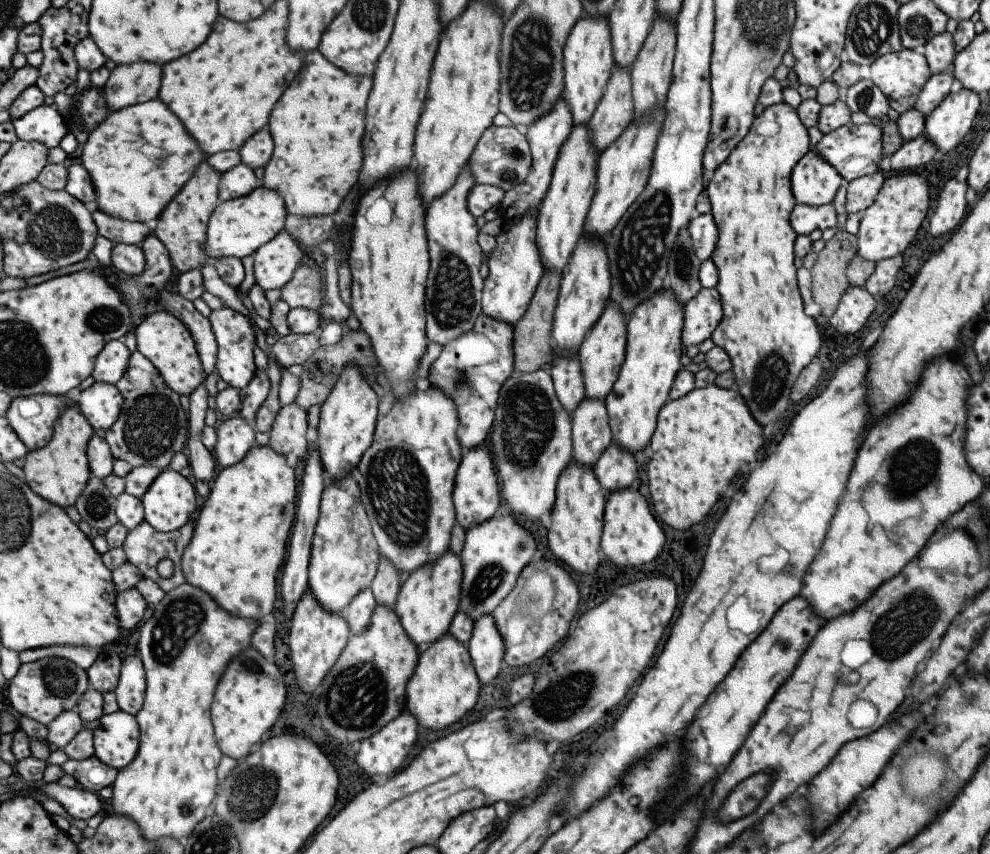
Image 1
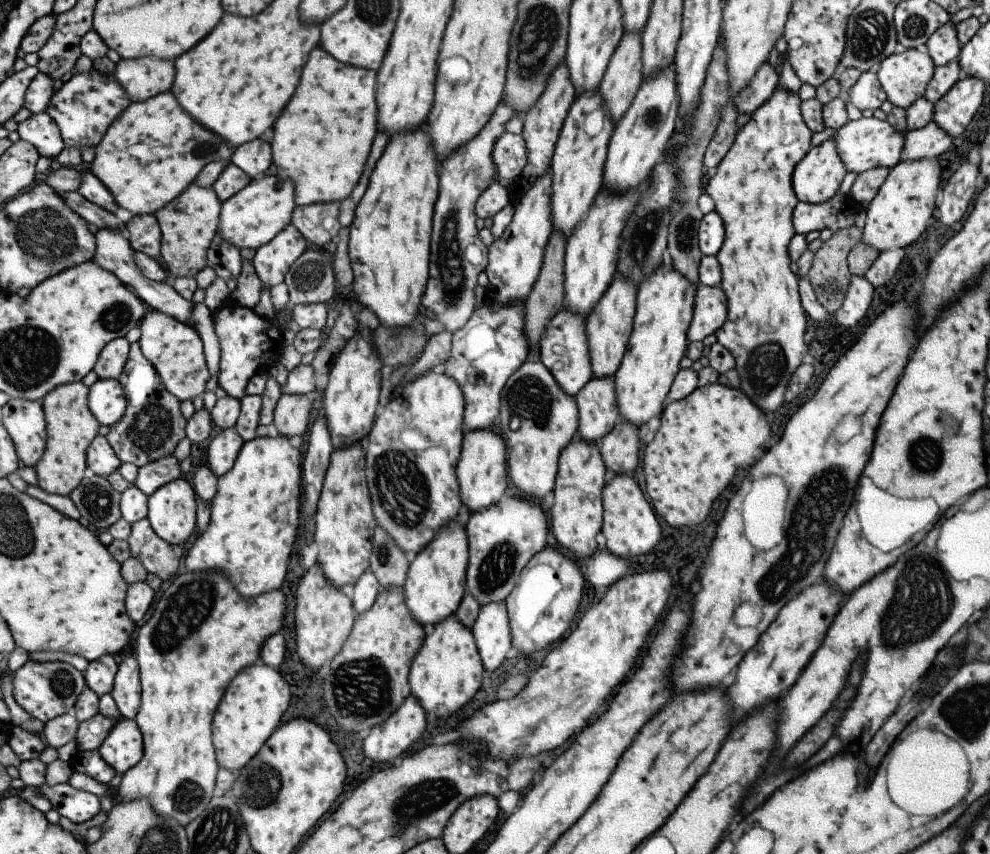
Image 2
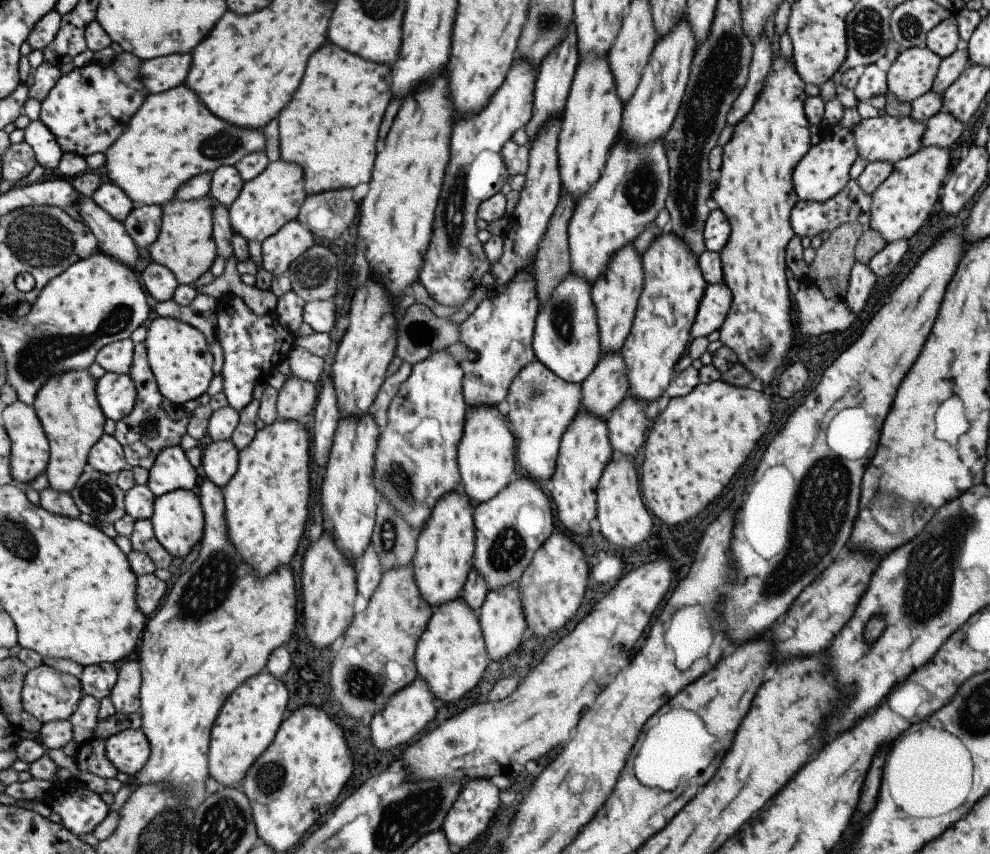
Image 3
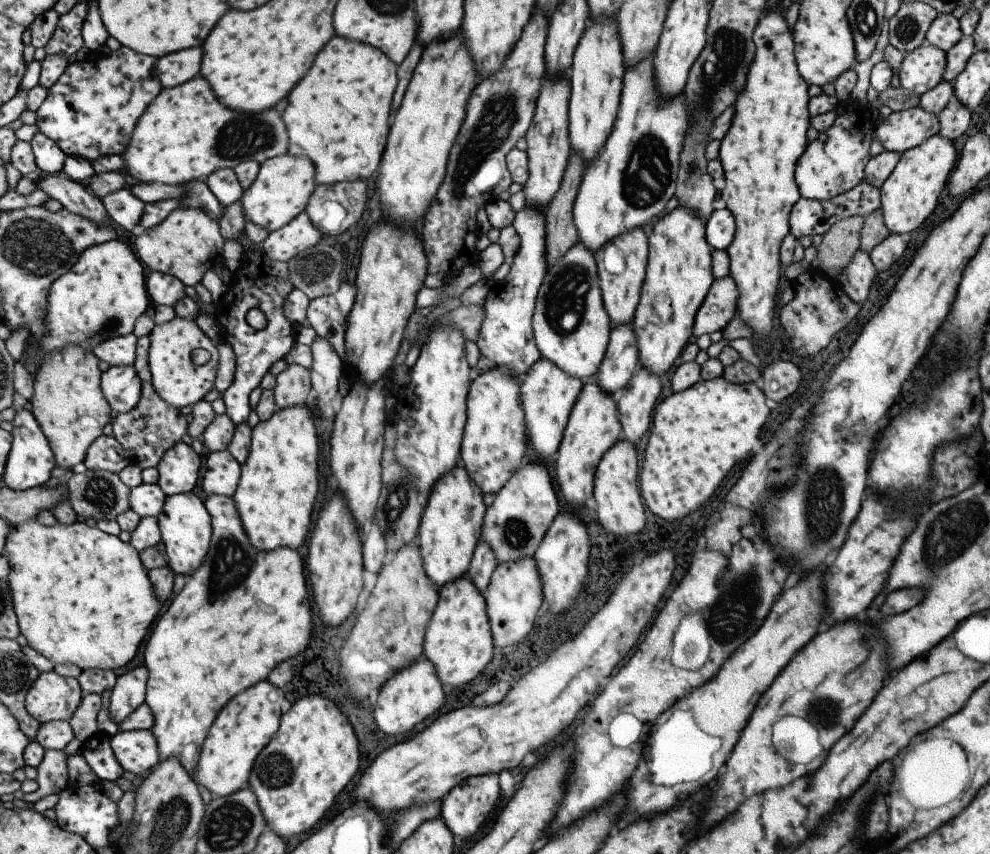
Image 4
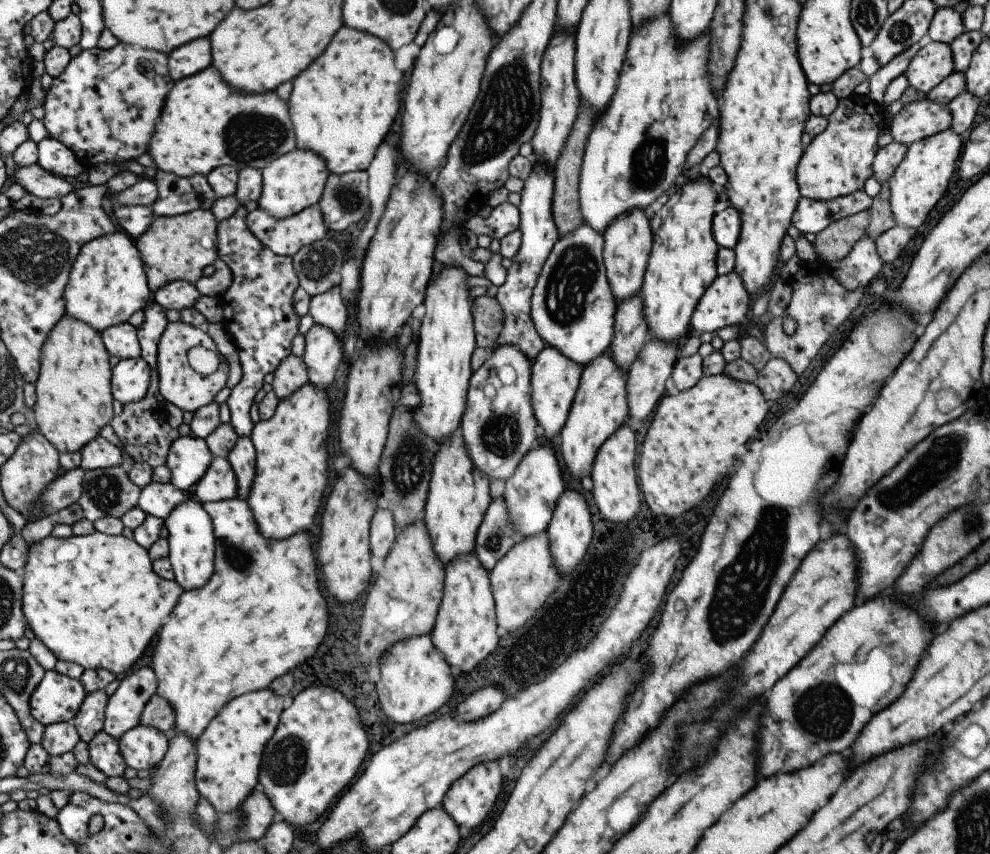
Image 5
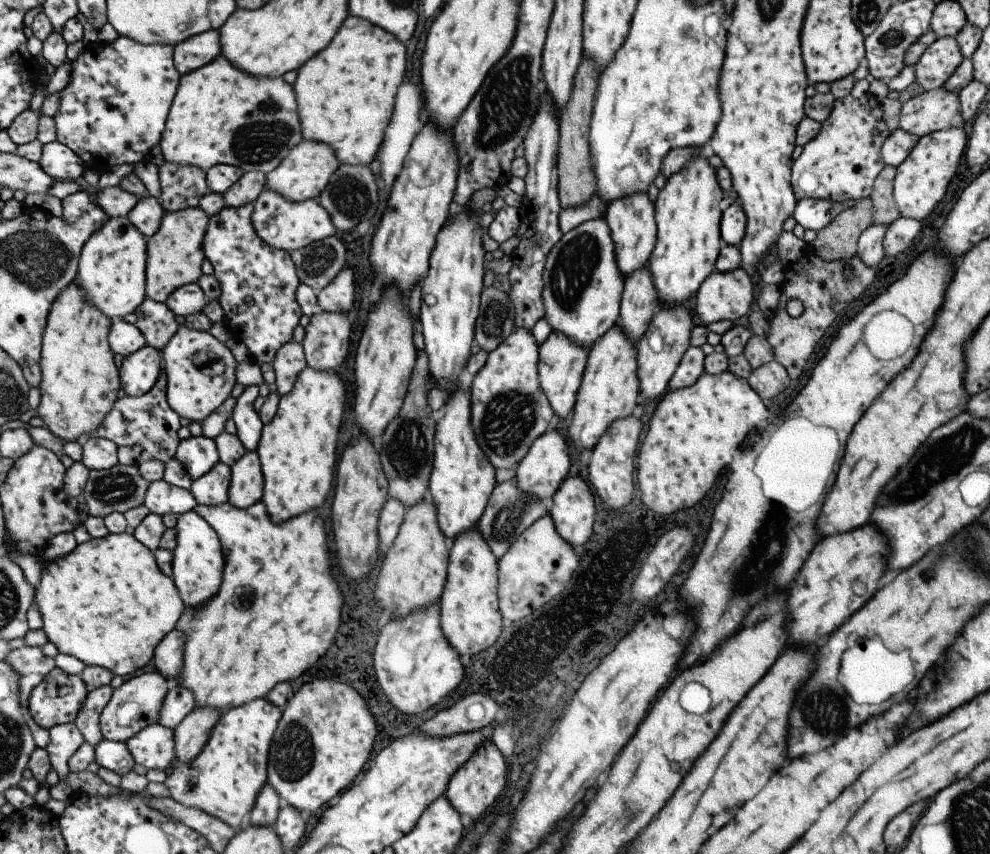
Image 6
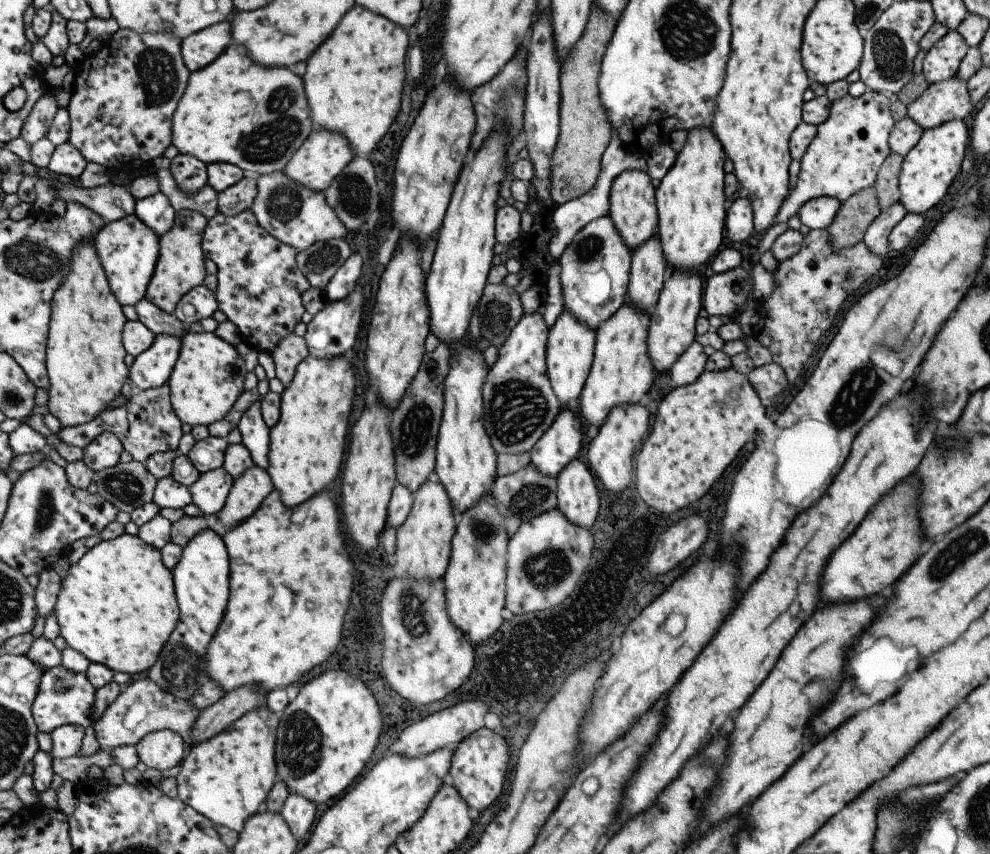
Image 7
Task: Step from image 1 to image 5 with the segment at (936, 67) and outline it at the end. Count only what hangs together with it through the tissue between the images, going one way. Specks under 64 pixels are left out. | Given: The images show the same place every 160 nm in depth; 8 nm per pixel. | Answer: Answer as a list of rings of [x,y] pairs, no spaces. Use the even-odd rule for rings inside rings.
[[[939,7],[928,26],[927,35],[931,41],[949,44],[964,31],[961,14],[953,7]]]

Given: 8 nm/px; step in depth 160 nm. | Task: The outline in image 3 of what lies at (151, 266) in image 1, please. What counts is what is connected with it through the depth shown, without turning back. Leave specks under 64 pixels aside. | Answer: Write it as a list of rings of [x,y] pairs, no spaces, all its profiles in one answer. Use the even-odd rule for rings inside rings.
[[[137,205],[122,220],[123,228],[138,248],[147,248],[160,230],[162,207]]]

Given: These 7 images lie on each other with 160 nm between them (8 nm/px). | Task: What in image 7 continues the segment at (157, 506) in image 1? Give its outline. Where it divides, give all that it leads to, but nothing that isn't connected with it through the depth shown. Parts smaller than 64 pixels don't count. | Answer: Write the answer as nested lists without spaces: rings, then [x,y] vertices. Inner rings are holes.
[[[211,528],[196,534],[182,548],[180,559],[170,571],[179,609],[178,621],[159,651],[155,664],[147,669],[146,678],[176,699],[187,701],[210,679],[204,656],[228,603],[228,554],[223,539]]]

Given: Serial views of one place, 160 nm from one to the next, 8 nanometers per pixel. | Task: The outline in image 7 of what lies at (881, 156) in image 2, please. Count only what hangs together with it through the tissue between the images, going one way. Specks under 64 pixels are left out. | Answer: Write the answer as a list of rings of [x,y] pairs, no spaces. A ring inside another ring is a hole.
[[[959,77],[931,83],[909,106],[906,114],[923,129],[930,129],[951,119],[962,119],[973,108],[964,80]]]

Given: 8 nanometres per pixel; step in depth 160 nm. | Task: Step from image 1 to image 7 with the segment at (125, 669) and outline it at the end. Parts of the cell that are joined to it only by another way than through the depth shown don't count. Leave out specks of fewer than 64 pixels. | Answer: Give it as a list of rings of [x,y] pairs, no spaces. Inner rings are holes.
[[[145,678],[123,686],[117,698],[95,719],[92,729],[99,749],[110,751],[115,747],[135,746],[149,733],[168,731],[182,737],[183,742],[192,746],[191,729],[199,710],[190,708],[185,699],[176,699],[172,694],[161,690],[153,681]]]

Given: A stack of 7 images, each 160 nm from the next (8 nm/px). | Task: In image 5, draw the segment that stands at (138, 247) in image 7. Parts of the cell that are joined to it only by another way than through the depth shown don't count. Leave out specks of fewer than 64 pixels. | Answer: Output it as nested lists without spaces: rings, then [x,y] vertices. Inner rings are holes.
[[[115,228],[109,234],[90,240],[78,252],[74,260],[73,269],[69,272],[66,286],[66,315],[75,317],[85,324],[91,325],[101,334],[103,329],[127,322],[133,312],[143,310],[145,302],[149,300],[149,287],[143,272],[143,265],[134,239],[120,228]]]

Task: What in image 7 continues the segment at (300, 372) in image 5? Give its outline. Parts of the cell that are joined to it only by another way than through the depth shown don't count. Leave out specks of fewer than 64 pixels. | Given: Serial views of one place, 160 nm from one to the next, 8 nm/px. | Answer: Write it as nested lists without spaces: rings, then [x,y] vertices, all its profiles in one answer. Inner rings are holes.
[[[293,333],[279,340],[269,355],[275,365],[275,378],[279,379],[283,389],[291,382],[295,368],[308,356],[304,338]]]

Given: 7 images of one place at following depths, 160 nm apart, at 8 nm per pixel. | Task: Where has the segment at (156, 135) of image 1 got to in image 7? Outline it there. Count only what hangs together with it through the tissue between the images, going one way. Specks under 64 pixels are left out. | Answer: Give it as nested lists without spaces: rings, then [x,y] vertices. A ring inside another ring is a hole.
[[[235,43],[207,67],[190,72],[171,116],[171,145],[179,154],[189,154],[205,165],[233,164],[254,177],[283,170],[311,132],[301,78],[287,68],[253,64],[245,48]]]

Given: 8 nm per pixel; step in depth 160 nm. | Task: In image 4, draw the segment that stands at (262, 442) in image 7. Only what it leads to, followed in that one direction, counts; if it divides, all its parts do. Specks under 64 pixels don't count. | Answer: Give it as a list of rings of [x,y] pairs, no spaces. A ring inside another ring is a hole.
[[[244,232],[238,236],[242,252],[239,252],[239,264],[232,273],[232,278],[221,296],[215,302],[214,320],[219,328],[219,334],[232,348],[234,354],[234,377],[231,384],[221,393],[225,407],[225,415],[237,426],[245,423],[251,410],[248,403],[249,392],[259,386],[259,381],[269,370],[273,362],[285,358],[293,346],[293,331],[295,327],[284,317],[283,301],[294,288],[288,276],[287,264],[271,260],[258,243],[253,245]],[[250,308],[258,308],[266,317],[263,328],[251,328],[245,321],[245,313]]]

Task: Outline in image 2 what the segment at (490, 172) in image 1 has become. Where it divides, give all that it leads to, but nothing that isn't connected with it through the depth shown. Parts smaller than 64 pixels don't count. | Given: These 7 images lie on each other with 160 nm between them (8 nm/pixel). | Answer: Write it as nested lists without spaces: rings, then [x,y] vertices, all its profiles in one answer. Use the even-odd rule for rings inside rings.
[[[504,132],[495,141],[492,161],[496,168],[494,180],[516,180],[526,165],[526,148],[521,135]]]

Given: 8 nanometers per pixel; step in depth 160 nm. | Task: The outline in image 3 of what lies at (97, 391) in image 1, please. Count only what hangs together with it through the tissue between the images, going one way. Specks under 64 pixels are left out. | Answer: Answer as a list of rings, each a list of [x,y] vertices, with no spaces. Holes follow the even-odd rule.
[[[105,372],[98,378],[98,403],[111,420],[127,416],[133,408],[136,390],[128,374]]]

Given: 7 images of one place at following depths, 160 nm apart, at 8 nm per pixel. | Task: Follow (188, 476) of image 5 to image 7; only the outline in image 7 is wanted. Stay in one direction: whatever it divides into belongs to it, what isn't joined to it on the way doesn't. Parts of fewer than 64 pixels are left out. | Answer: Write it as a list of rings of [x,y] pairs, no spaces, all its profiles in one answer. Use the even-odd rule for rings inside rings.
[[[208,435],[203,440],[195,441],[186,455],[199,473],[206,473],[222,466],[227,445],[226,439]]]

